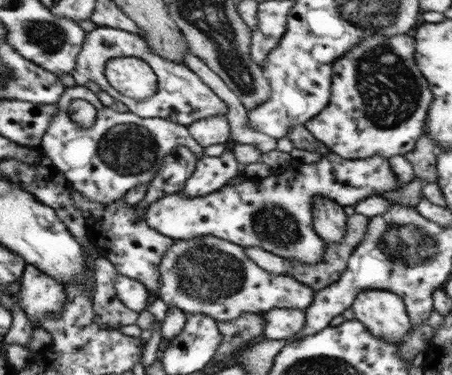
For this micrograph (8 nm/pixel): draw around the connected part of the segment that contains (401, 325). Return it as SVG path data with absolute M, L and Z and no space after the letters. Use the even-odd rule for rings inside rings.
M363 291L350 308L371 334L386 342L401 345L411 333L405 303L391 291Z

